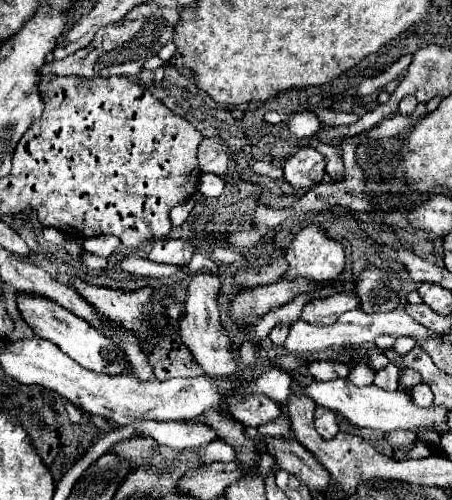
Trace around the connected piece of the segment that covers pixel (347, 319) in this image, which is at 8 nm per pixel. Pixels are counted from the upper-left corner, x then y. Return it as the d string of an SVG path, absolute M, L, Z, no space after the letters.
M354 309L354 311L346 311L342 313L334 325L328 325L328 327L316 327L316 325L308 325L304 321L296 321L286 337L286 343L282 345L282 349L286 349L288 353L292 355L298 355L298 353L316 353L316 351L324 351L328 347L344 347L344 345L358 345L358 343L374 343L376 337L380 335L390 335L390 329L392 329L392 335L394 337L412 337L414 341L424 341L424 339L432 339L436 337L434 331L430 331L428 327L416 323L404 309L398 309L398 311L390 311L390 313L374 313L374 315L368 315L368 313L362 313L360 309Z

